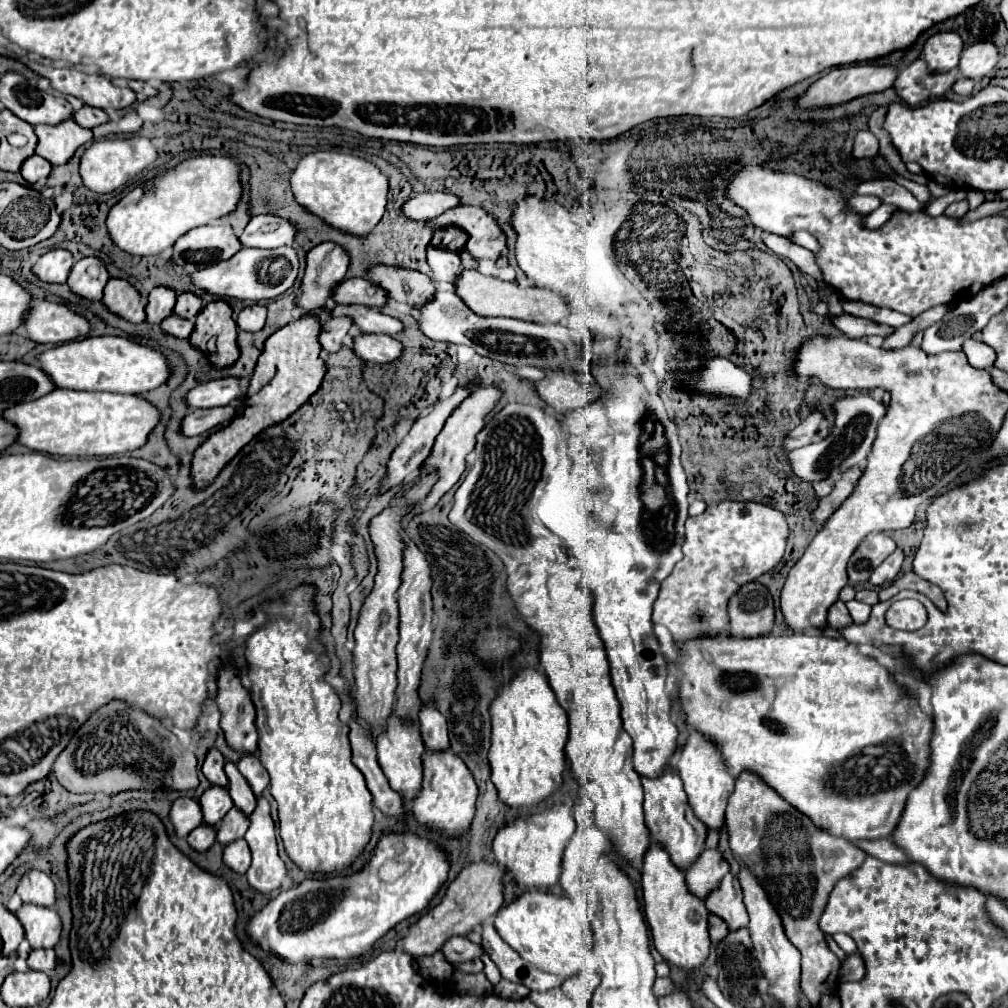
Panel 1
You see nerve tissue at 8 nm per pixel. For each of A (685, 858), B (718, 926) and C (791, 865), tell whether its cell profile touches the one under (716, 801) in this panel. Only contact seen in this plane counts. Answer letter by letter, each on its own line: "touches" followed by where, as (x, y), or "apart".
A: touches (687, 800)
B: apart
C: touches (728, 800)

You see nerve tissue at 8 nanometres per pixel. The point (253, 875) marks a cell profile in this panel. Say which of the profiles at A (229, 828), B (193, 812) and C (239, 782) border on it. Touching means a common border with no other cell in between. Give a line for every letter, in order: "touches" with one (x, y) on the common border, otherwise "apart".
A: touches (248, 827)
B: apart
C: touches (256, 806)

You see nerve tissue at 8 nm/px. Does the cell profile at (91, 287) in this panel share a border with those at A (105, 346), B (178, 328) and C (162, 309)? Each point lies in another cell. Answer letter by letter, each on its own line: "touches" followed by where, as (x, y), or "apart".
A: apart
B: apart
C: apart

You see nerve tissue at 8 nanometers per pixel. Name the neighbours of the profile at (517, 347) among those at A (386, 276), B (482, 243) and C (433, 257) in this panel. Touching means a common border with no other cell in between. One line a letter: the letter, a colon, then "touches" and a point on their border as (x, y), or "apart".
A: touches (428, 300)
B: apart
C: touches (444, 281)

